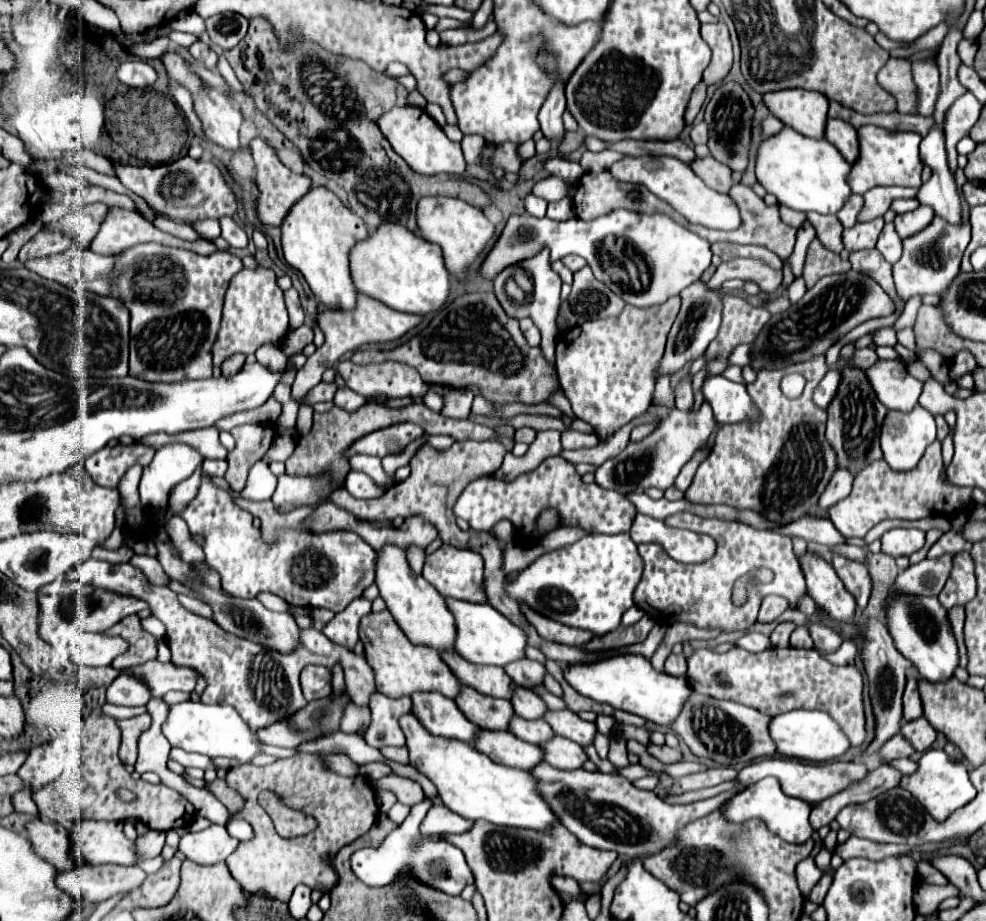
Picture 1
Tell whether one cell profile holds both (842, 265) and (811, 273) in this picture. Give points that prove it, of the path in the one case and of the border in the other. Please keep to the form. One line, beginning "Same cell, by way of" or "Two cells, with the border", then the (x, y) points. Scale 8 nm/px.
Same cell, by way of (826, 270)

